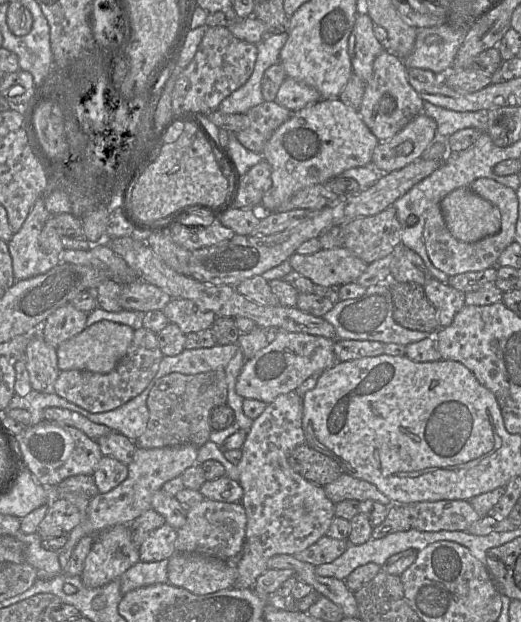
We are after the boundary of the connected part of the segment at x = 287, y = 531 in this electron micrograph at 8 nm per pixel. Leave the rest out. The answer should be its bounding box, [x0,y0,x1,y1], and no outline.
[235,391,335,588]

